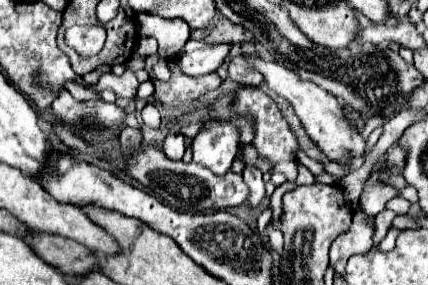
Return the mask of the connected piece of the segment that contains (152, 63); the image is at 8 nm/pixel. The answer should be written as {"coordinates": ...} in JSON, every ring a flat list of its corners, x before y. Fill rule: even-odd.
{"coordinates":[[158,55,156,57,148,57,144,61,144,69,148,71,150,79,154,79,154,81,168,81,170,79,170,69,168,69,166,61,162,57,158,57]]}

